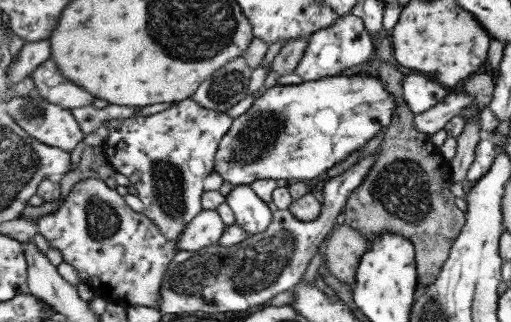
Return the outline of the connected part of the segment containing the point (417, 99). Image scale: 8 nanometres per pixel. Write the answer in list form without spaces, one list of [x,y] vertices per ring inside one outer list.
[[[404,72],[403,80],[401,80],[401,94],[405,99],[406,107],[414,115],[425,112],[433,104],[441,102],[448,91],[425,76],[415,76],[415,74]]]

